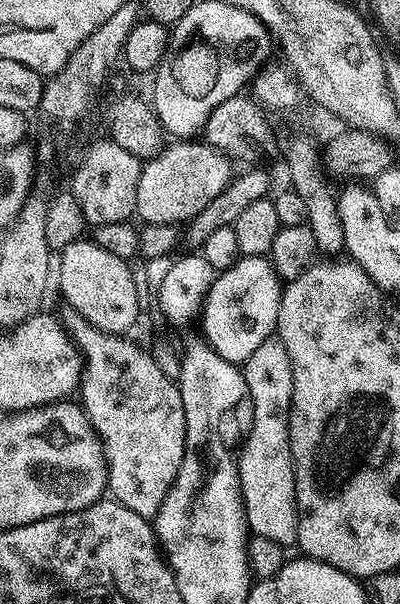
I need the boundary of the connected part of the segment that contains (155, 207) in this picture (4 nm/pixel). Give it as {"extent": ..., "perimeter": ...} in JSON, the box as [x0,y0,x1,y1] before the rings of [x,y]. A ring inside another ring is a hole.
{"extent":[135,142,234,225],"perimeter":[[[172,142],[165,147],[163,158],[145,163],[138,178],[138,198],[135,215],[147,224],[183,225],[226,190],[234,179],[233,161],[216,148],[203,142]],[[164,159],[168,160],[164,160]],[[217,159],[217,160],[216,160]],[[180,160],[216,160],[216,168],[184,168]]]}

